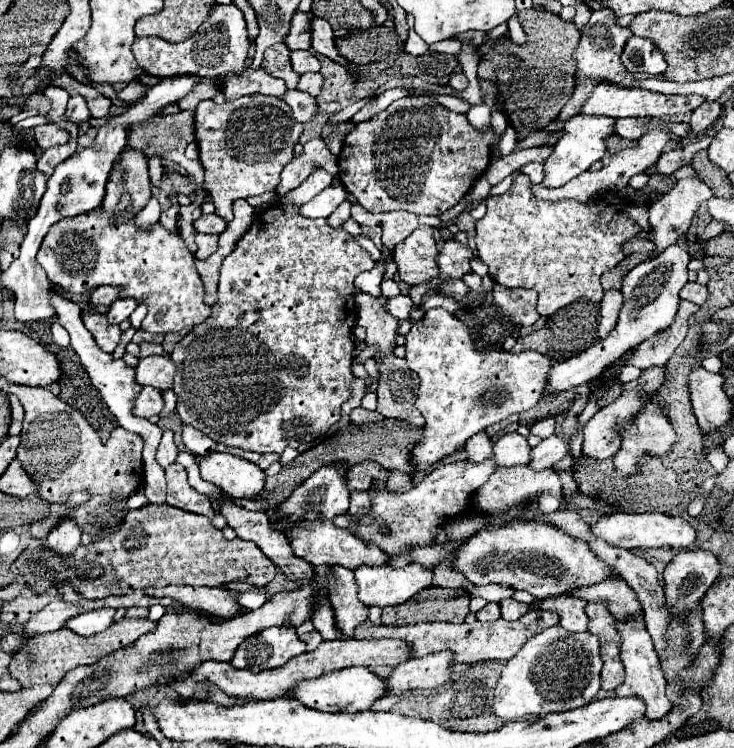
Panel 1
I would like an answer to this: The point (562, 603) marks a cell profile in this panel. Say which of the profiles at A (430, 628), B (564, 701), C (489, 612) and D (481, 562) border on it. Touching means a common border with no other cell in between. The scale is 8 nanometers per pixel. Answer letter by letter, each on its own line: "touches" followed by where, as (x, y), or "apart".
A: touches (549, 610)
B: touches (569, 629)
C: apart
D: touches (550, 596)

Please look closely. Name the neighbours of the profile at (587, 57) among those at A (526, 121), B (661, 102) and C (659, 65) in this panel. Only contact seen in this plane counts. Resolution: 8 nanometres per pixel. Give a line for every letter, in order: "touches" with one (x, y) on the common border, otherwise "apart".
A: touches (574, 53)
B: touches (614, 83)
C: touches (621, 60)

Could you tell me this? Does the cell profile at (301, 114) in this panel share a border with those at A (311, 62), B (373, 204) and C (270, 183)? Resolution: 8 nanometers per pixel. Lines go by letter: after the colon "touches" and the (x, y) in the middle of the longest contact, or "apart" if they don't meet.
A: apart
B: apart
C: touches (290, 111)

